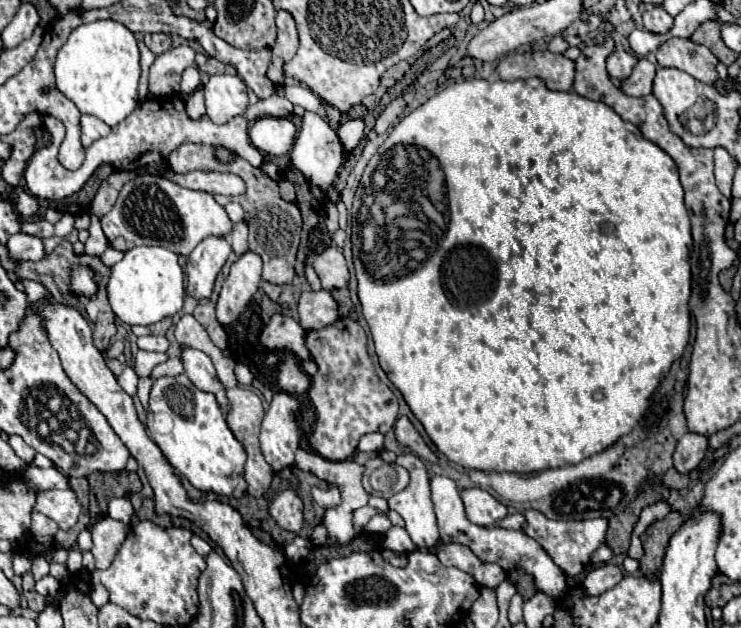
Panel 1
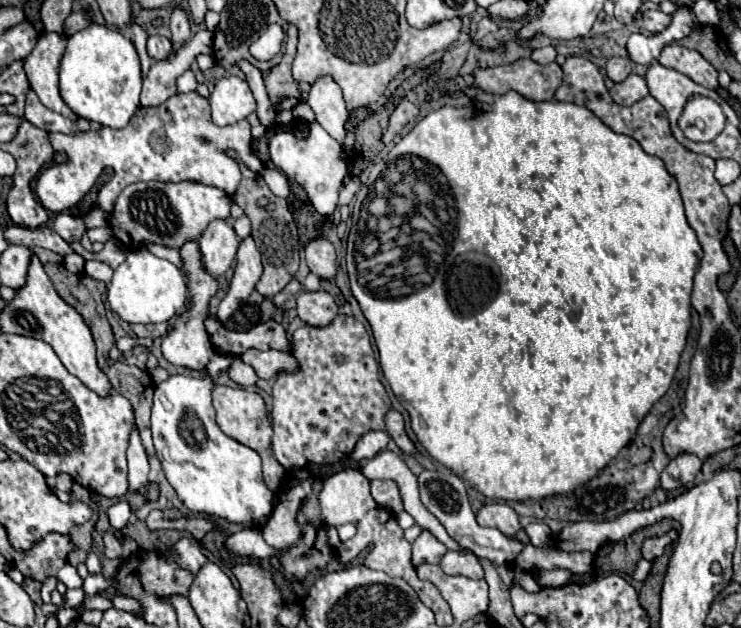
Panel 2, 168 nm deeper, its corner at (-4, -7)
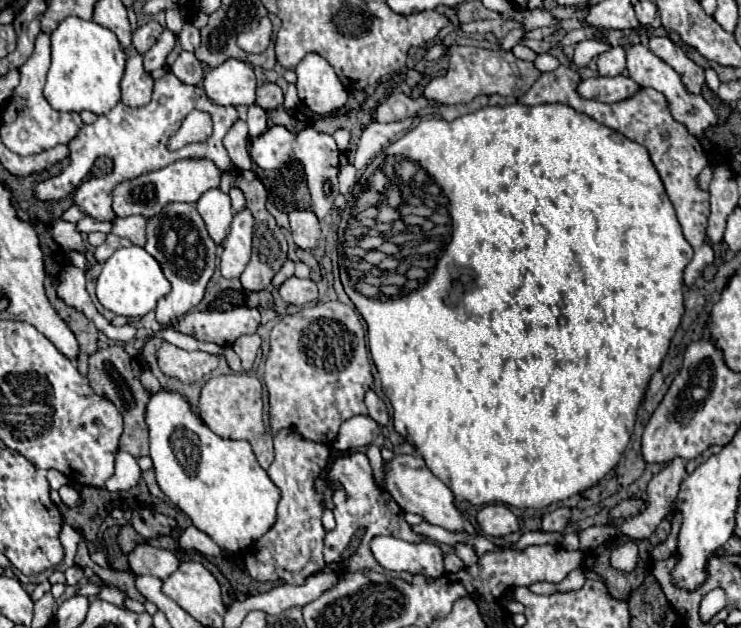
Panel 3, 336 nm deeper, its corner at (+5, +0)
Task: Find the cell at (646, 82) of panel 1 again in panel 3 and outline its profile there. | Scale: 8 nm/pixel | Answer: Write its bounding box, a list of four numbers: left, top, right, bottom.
[578,76,640,102]

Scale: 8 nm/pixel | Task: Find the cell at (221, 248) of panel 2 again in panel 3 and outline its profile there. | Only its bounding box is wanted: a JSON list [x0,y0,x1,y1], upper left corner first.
[196,188,234,244]

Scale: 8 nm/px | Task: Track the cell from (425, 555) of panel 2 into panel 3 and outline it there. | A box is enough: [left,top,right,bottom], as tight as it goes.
[370,538,444,578]

